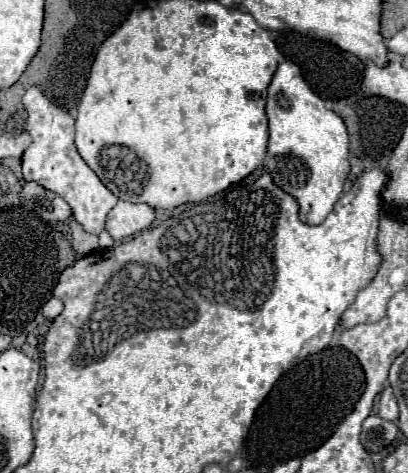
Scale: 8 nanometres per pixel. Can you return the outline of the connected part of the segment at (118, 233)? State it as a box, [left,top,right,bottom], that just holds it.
[104,201,156,241]

